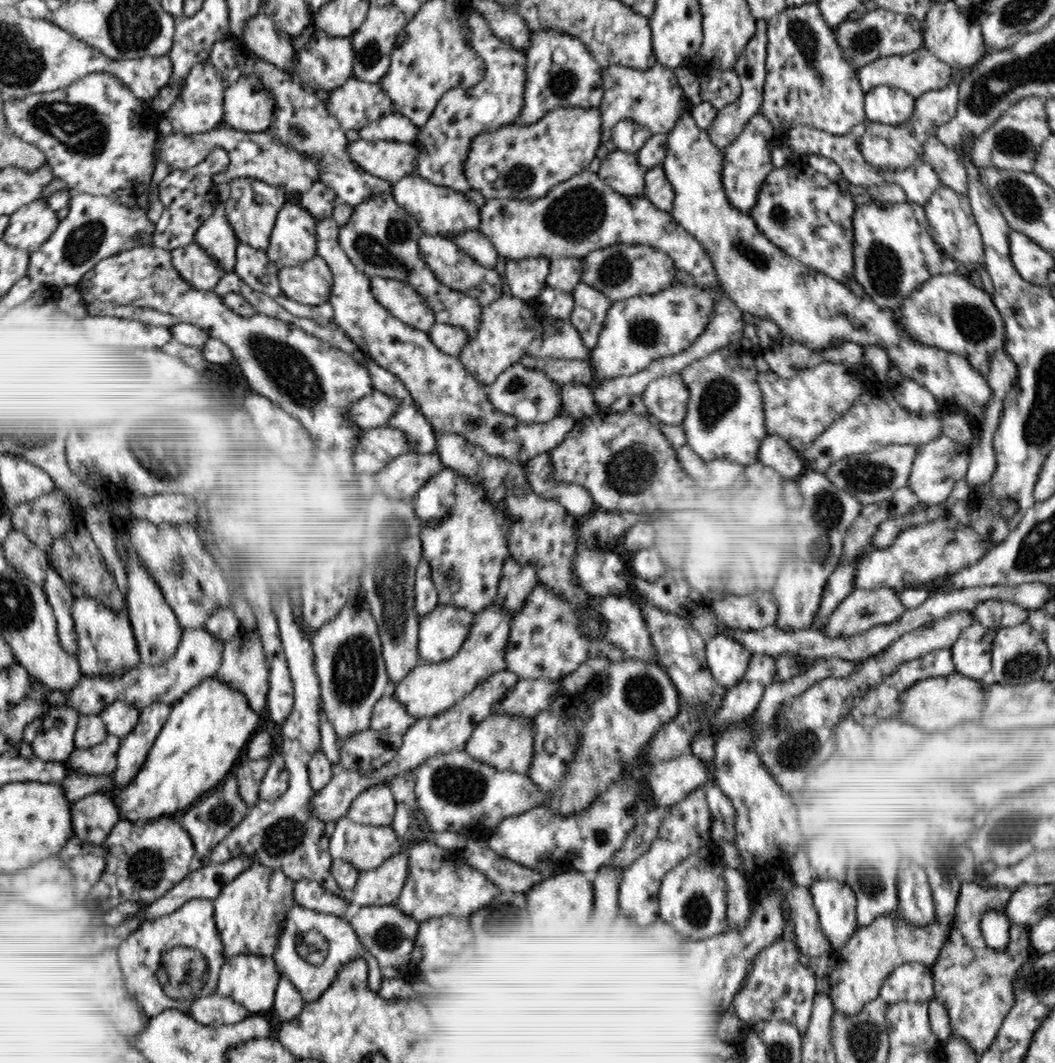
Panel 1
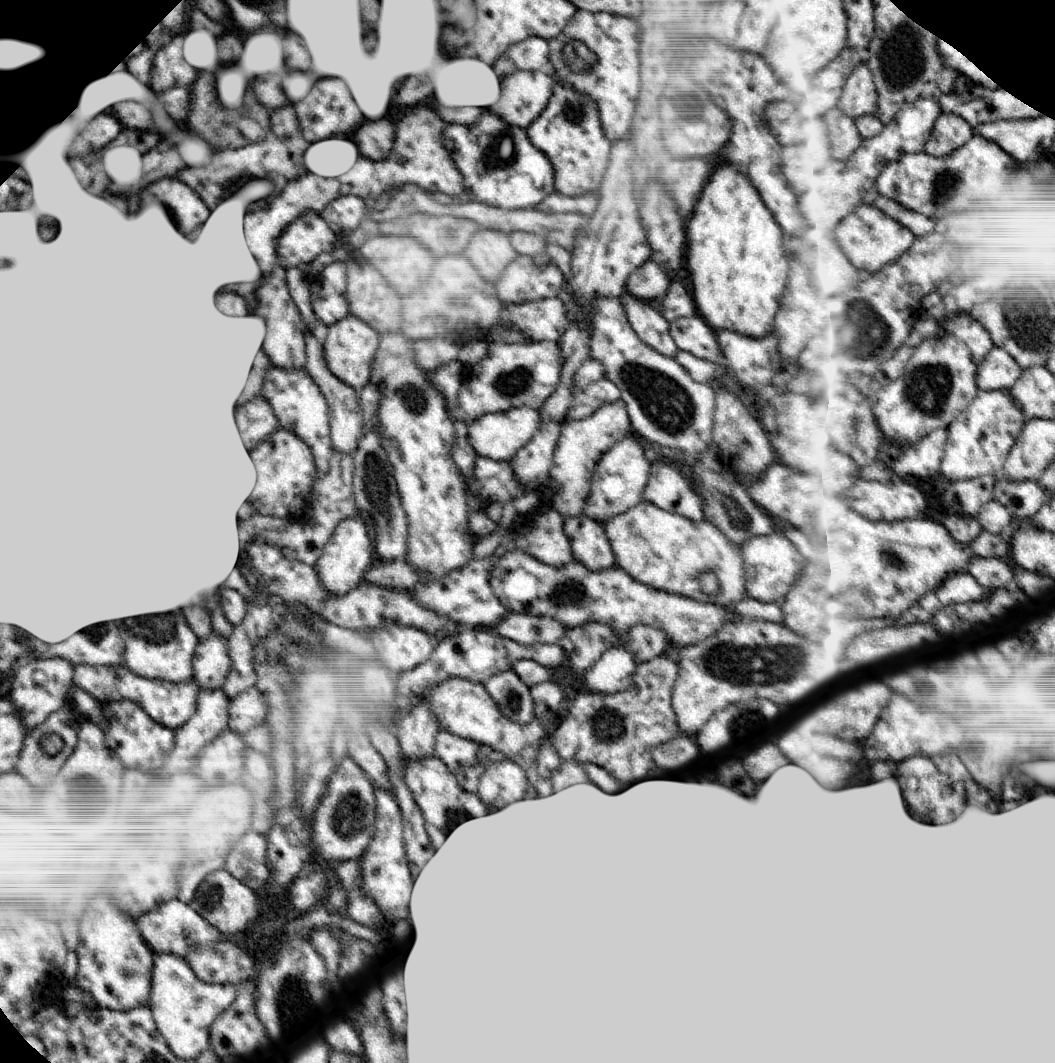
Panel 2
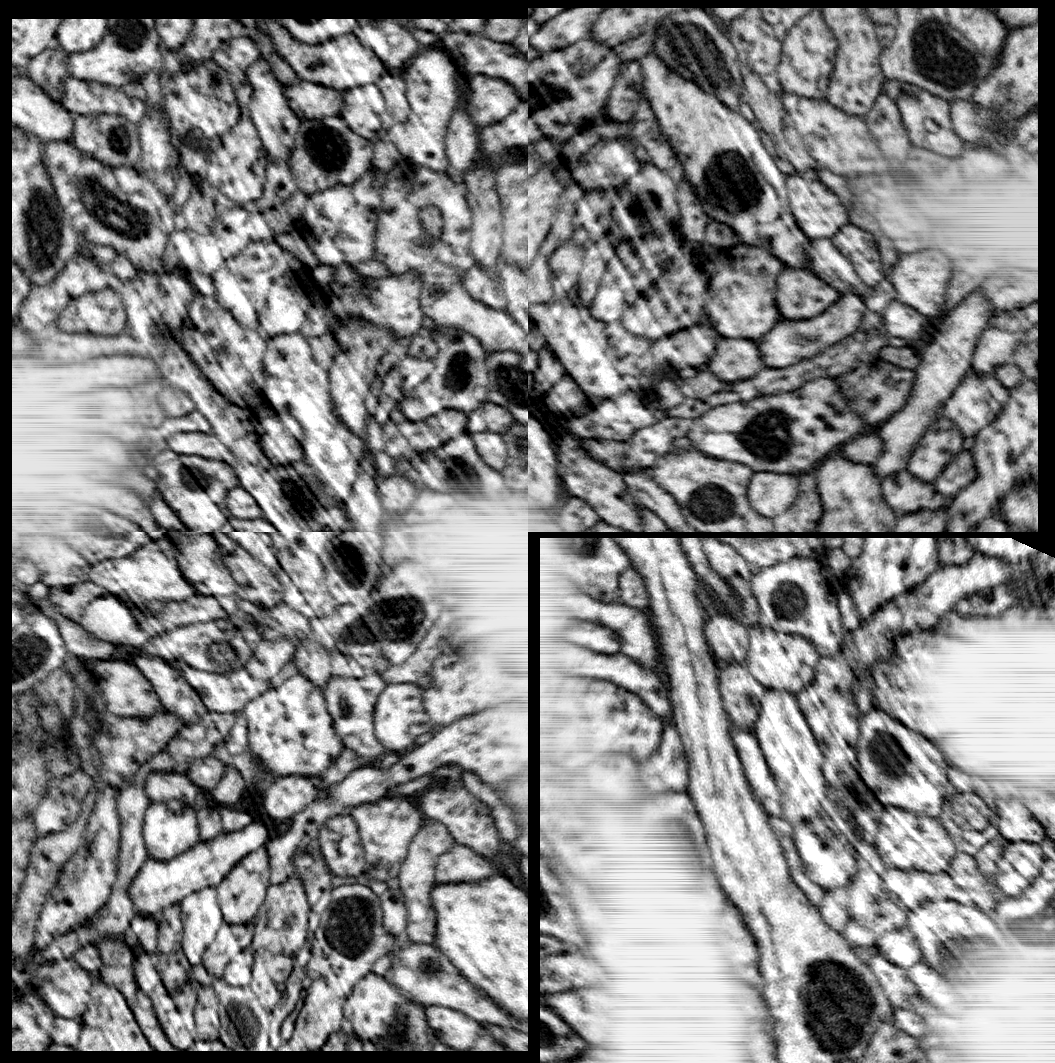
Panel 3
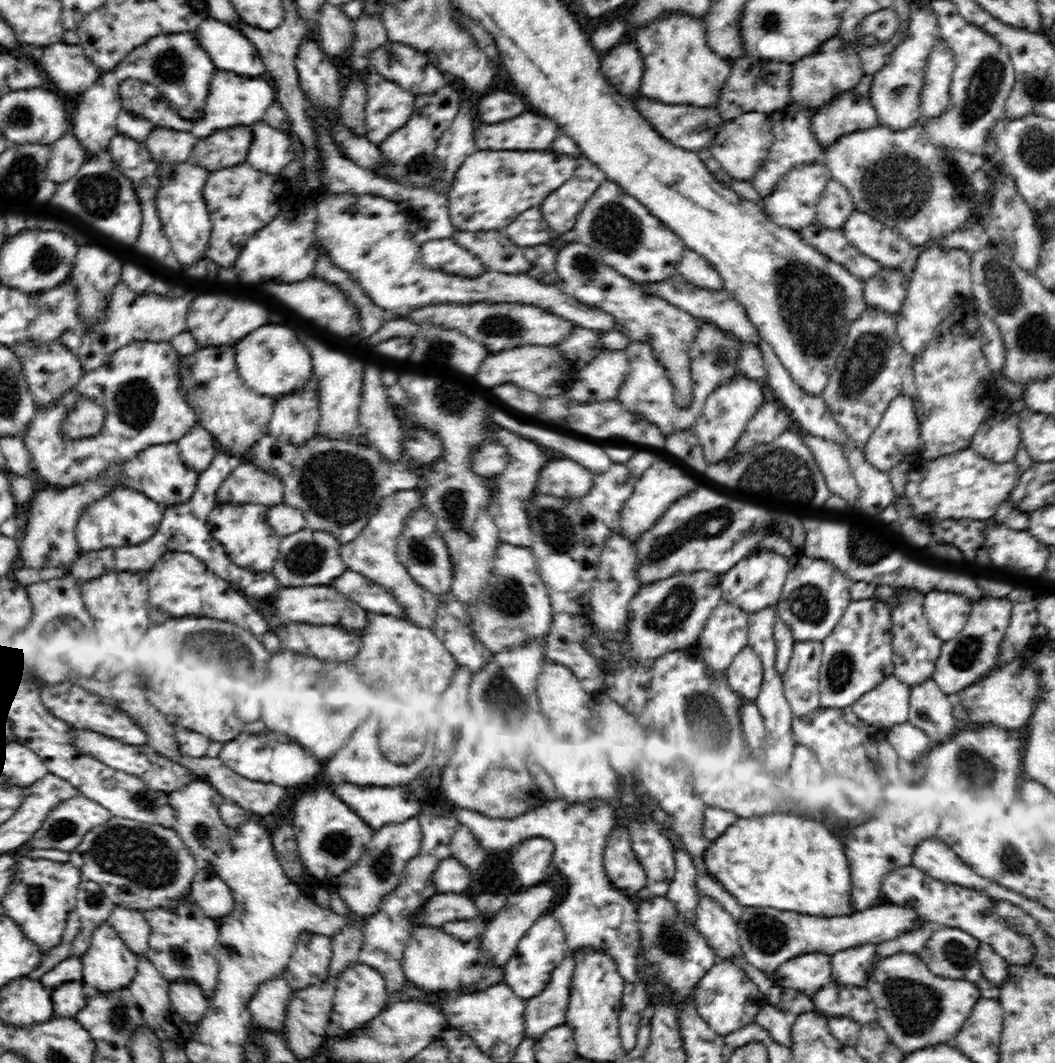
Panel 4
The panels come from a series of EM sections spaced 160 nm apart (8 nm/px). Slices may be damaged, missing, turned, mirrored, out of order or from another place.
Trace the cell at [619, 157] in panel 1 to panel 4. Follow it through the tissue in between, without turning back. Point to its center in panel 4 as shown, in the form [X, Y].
[247, 484]

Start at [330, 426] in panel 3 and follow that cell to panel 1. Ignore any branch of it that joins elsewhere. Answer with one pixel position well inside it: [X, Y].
[639, 329]

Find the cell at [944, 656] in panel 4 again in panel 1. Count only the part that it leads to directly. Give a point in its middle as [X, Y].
[383, 932]

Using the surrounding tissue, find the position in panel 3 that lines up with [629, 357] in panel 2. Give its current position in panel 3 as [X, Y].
[545, 339]

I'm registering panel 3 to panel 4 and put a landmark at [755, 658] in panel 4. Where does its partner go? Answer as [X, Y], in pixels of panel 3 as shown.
[574, 245]

